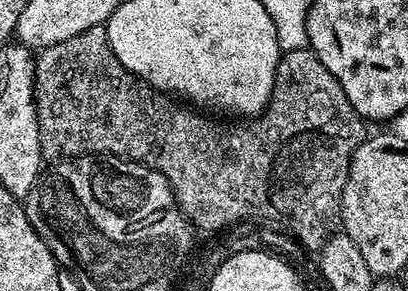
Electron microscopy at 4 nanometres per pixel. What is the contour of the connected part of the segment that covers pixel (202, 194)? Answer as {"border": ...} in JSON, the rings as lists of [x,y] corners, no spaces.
{"border":[[[104,26],[86,28],[86,32],[78,32],[78,36],[70,36],[70,40],[62,40],[62,44],[48,46],[39,51],[35,64],[38,136],[40,137],[40,153],[45,159],[68,160],[82,158],[85,154],[97,156],[112,154],[116,158],[129,158],[132,162],[140,162],[144,166],[149,166],[151,170],[157,170],[162,176],[166,176],[166,180],[172,189],[175,205],[197,231],[216,230],[215,232],[220,232],[225,228],[235,226],[236,223],[255,220],[257,223],[273,222],[274,225],[289,230],[292,233],[289,235],[299,242],[305,251],[316,252],[324,245],[324,241],[327,240],[340,212],[340,197],[342,196],[342,188],[346,188],[346,176],[350,172],[350,160],[356,149],[365,140],[364,126],[366,127],[366,122],[357,114],[356,109],[350,104],[350,100],[346,100],[346,92],[342,92],[342,84],[338,84],[338,80],[334,80],[334,76],[330,76],[330,72],[326,72],[326,64],[322,64],[322,60],[318,60],[318,56],[313,54],[311,49],[283,51],[276,69],[276,87],[272,89],[272,102],[276,104],[281,102],[284,106],[292,106],[292,118],[256,116],[251,120],[220,120],[224,122],[215,122],[212,116],[205,116],[203,113],[173,100],[169,95],[152,89],[148,83],[141,82],[136,75],[130,73],[120,63],[118,56],[114,56],[114,52],[108,43],[108,31]]]}

